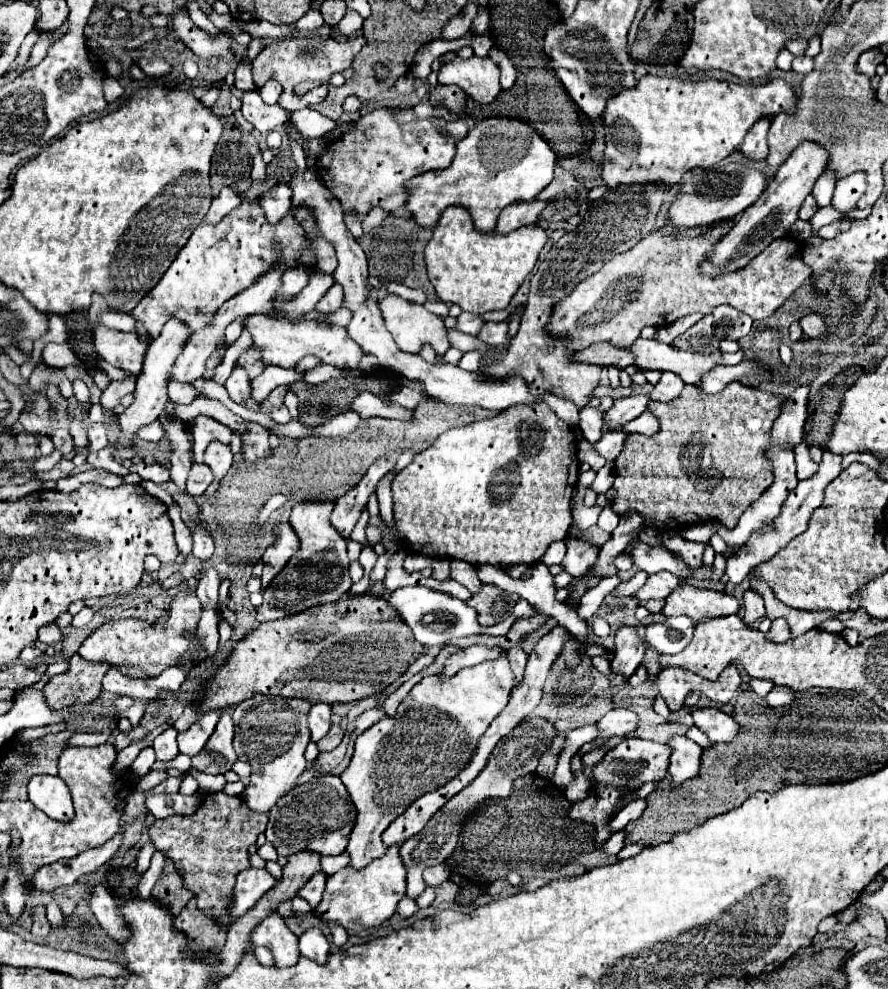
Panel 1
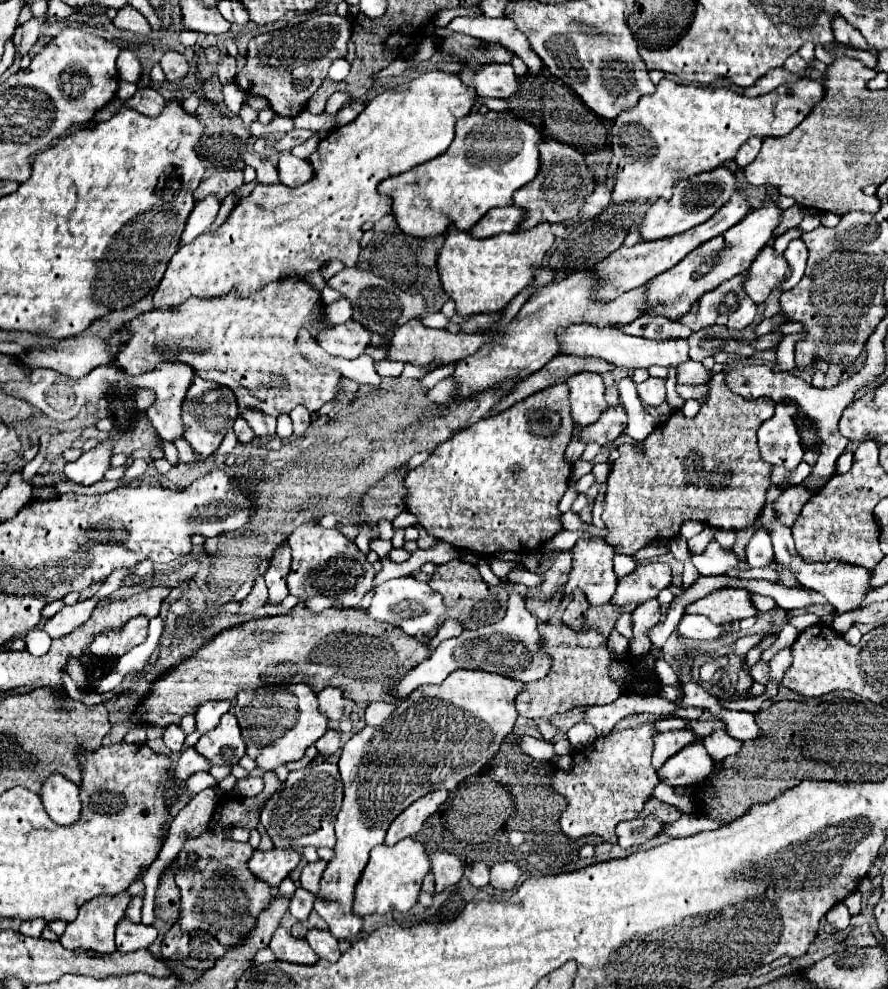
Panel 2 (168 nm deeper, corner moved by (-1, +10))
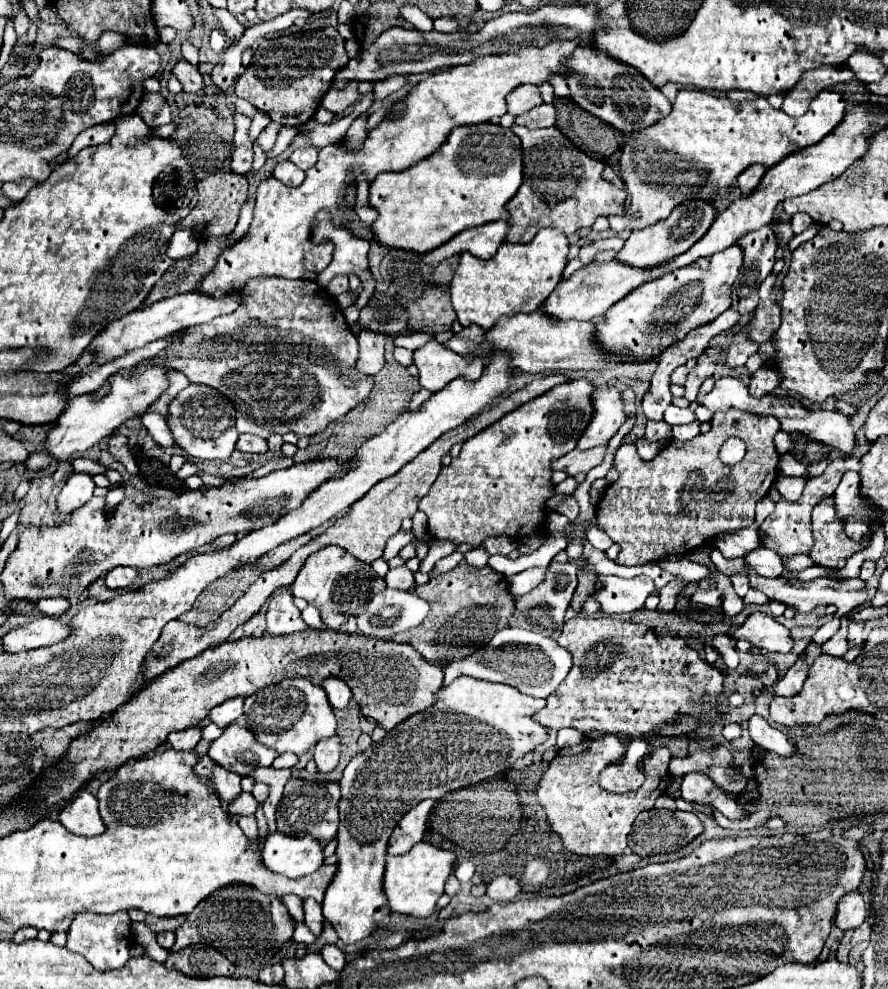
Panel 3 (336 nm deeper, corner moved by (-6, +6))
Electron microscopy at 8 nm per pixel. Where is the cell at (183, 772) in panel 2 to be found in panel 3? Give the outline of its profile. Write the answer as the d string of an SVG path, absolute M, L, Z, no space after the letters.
M199 755L199 761L195 765L195 773L199 777L205 777L219 799L231 801L241 793L241 777L235 773L229 773L221 765L217 765L209 755Z

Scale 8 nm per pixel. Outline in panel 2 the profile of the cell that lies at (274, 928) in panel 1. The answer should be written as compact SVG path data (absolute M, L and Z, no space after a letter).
M284 927L276 929L268 947L274 951L278 961L288 961L288 963L298 963L298 965L312 965L318 961L310 945L304 939L292 937Z

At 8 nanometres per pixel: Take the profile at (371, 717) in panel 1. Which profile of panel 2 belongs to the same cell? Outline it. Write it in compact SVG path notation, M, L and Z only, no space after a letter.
M508 575L500 577L500 583L504 585L504 589L508 593L506 617L494 625L484 625L476 631L462 631L462 635L442 641L430 659L422 661L414 669L410 669L410 673L406 673L406 677L394 689L394 693L392 693L394 697L404 699L422 685L442 683L456 669L482 669L482 671L506 675L520 683L534 683L548 675L552 657L542 649L542 637L536 629L536 617L526 611L522 597L508 587L512 583Z

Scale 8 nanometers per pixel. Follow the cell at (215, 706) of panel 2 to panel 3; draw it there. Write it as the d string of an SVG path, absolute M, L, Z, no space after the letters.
M237 697L237 699L229 699L229 701L221 703L219 707L213 707L209 713L209 719L215 725L225 727L225 725L233 723L241 713L243 713L243 697Z

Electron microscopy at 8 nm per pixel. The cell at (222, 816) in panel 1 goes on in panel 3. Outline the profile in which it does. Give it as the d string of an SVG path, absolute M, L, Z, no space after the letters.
M225 885L223 889L203 899L187 915L187 921L175 931L175 937L177 939L173 951L179 951L187 945L203 943L219 949L239 969L259 971L263 969L263 965L269 965L293 937L293 925L289 919L289 911L281 899L259 893L251 885Z

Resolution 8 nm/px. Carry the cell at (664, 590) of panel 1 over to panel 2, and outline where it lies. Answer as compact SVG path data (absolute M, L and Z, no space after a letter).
M646 563L640 565L634 573L622 577L618 581L616 593L610 599L612 605L628 605L628 603L644 603L652 597L656 597L664 587L670 585L670 569L662 563Z

